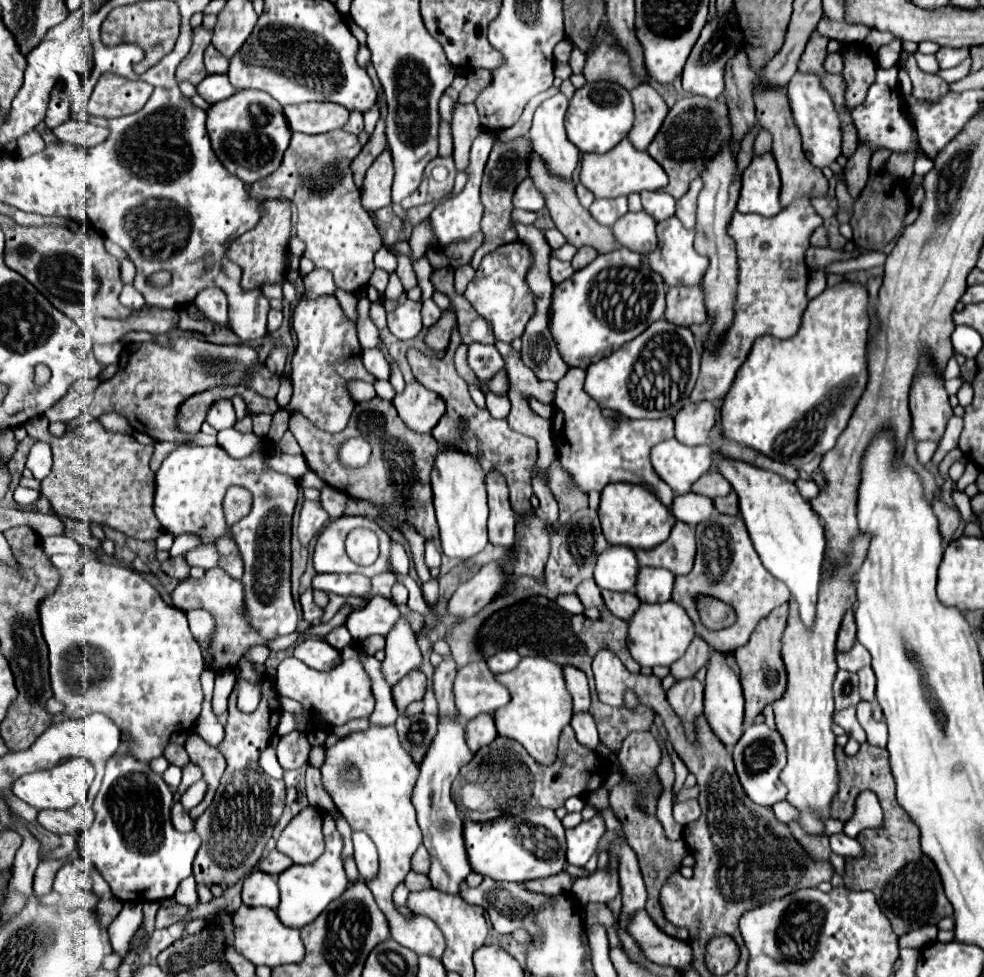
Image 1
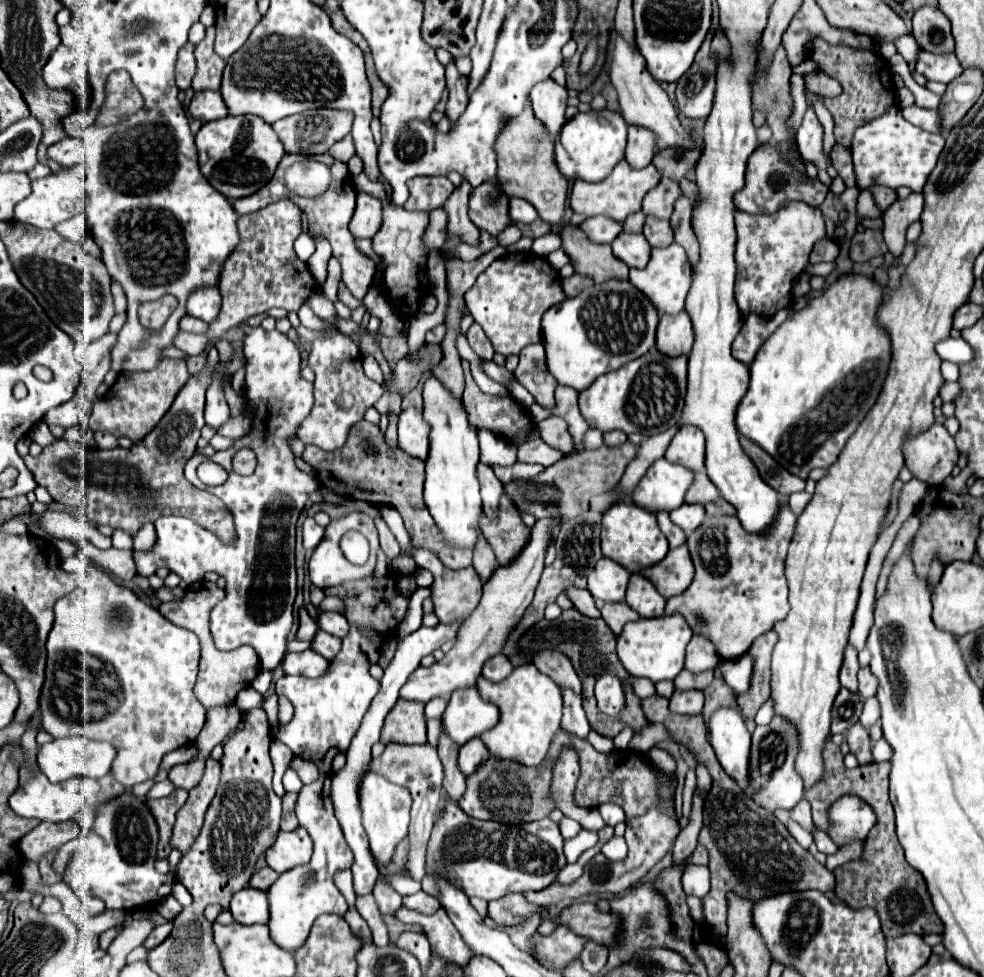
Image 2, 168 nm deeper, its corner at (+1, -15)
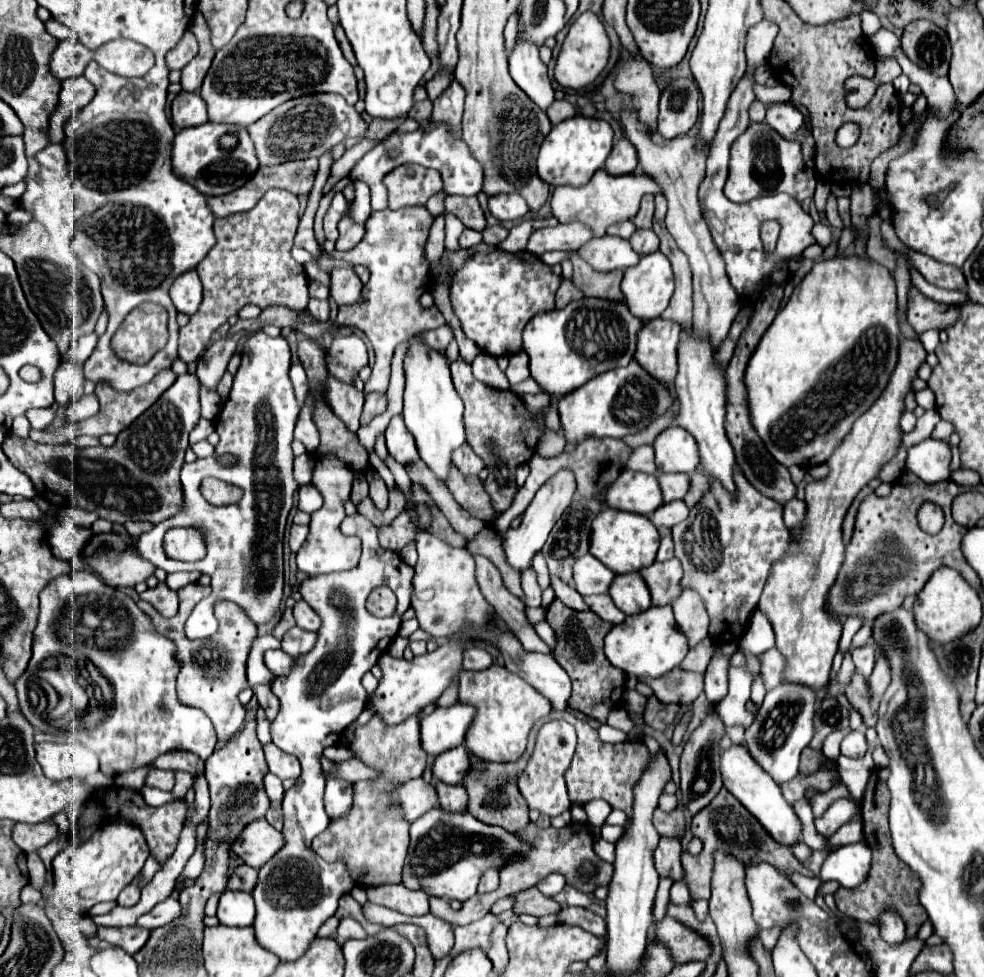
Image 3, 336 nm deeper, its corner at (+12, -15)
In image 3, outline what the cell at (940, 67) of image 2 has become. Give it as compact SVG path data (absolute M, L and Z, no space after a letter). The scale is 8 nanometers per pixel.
M882 28L878 34L870 38L870 44L878 58L894 58L896 48L900 48L900 38L894 32Z

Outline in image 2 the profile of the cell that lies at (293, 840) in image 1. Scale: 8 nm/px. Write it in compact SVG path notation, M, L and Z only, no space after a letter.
M297 828L293 832L277 832L277 838L273 840L271 848L265 852L267 866L275 872L287 872L299 864L307 864L311 858L311 838L303 828Z

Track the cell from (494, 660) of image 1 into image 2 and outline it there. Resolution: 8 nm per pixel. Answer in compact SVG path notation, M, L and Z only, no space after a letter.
M497 654L497 656L489 658L487 664L483 666L483 676L487 680L491 680L491 682L501 682L501 680L505 680L511 674L511 670L513 670L513 666L507 660L507 656Z

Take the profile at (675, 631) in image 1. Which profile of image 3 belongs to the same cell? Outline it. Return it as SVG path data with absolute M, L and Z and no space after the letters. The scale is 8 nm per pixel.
M652 606L648 608L648 612L626 616L624 624L614 626L606 634L604 652L606 652L606 658L616 668L628 674L634 674L636 678L642 678L642 676L660 678L684 660L688 646L686 646L684 634L680 632L680 628L676 628L672 606Z

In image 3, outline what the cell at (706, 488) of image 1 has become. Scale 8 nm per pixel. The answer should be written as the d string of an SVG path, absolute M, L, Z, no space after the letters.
M660 474L660 488L664 492L664 500L682 500L690 488L690 476L688 474Z

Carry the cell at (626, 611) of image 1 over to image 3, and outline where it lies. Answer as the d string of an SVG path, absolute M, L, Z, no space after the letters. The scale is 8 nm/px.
M600 594L600 596L588 596L588 598L584 598L586 600L586 604L590 606L590 610L592 612L596 612L604 622L610 622L610 624L620 624L620 622L624 622L624 618L626 618L626 614L622 612L622 610L618 610L616 608L616 604L612 602L612 598L610 598L610 594Z

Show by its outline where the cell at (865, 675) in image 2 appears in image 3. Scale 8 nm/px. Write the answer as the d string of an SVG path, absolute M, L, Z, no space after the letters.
M868 642L864 648L856 648L852 650L852 660L856 666L856 672L860 672L864 678L868 678L872 674L874 662L876 662L876 648L872 648L872 642Z

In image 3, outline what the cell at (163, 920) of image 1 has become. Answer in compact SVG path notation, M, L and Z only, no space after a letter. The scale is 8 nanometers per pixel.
M126 926L126 928L98 928L98 938L120 946L128 954L136 954L148 940L150 930L142 930L136 926Z

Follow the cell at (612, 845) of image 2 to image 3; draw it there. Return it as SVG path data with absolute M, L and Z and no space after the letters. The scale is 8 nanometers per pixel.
M604 824L602 826L602 838L606 840L606 842L612 842L612 844L616 844L618 840L620 840L620 836L622 836L622 826L608 826L608 824Z

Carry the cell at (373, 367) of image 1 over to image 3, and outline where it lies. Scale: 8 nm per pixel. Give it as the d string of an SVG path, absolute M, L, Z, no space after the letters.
M408 206L400 210L386 208L382 212L372 212L368 218L364 238L352 250L334 254L336 258L342 258L350 264L362 264L370 270L370 280L362 288L366 304L340 306L336 322L314 322L314 320L304 320L304 316L300 320L298 316L296 332L304 334L310 340L320 338L334 324L356 326L370 338L376 352L376 364L372 366L372 376L364 384L364 392L384 392L388 388L390 360L394 348L400 342L410 340L412 336L424 330L434 330L444 326L444 316L436 306L422 308L418 304L418 298L430 288L430 264L424 260L424 244L432 222L434 218L424 206Z

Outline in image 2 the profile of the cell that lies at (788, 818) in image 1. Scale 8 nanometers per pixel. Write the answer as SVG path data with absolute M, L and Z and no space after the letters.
M787 820L785 826L787 826L787 830L791 832L791 836L793 836L803 848L809 848L809 846L813 844L813 836L811 836L811 832L807 832L807 830L805 830L803 826L799 826L795 820Z

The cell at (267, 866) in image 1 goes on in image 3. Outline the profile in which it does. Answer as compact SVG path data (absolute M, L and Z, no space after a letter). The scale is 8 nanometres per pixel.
M242 864L242 866L238 866L238 868L234 870L234 874L230 876L228 888L230 888L230 890L252 892L254 886L256 886L256 882L258 882L258 870L252 868L252 866Z

